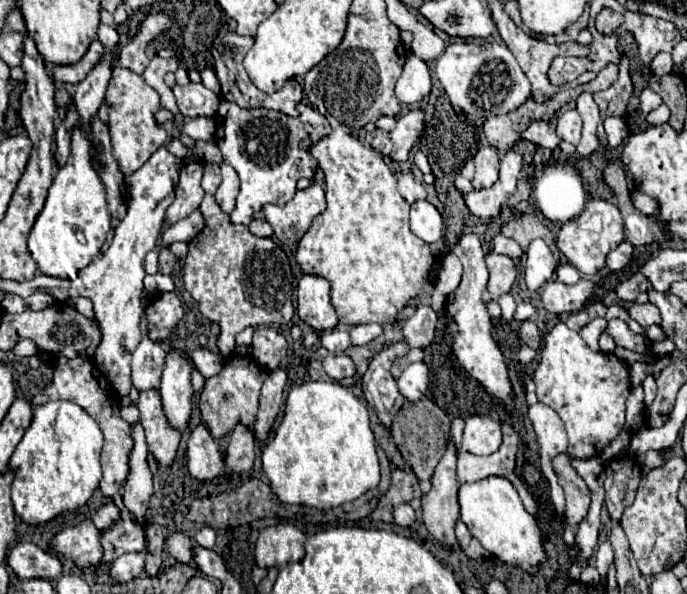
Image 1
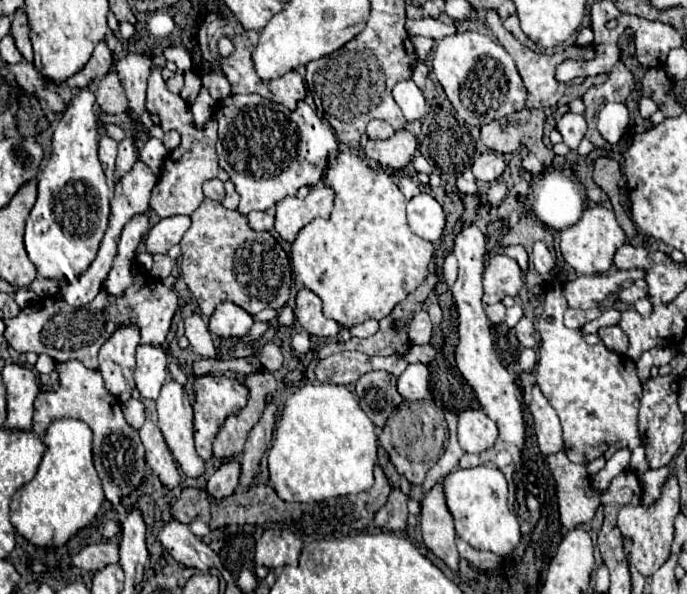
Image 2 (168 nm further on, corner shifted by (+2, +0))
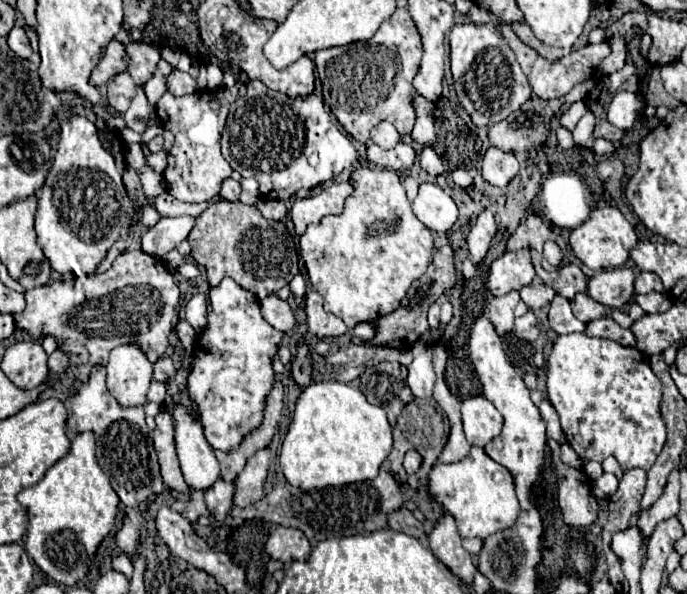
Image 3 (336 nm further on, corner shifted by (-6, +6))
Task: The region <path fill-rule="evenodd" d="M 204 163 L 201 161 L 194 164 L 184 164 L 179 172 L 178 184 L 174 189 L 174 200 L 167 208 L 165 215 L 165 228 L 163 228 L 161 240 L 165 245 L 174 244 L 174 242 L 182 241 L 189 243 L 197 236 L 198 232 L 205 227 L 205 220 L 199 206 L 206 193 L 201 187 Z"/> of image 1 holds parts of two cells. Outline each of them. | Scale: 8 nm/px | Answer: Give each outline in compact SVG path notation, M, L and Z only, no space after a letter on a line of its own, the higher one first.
M204 163L184 164L179 172L178 184L174 189L174 200L167 208L165 226L177 224L192 214L205 197L201 187Z
M197 209L184 220L179 220L177 224L165 226L162 231L161 240L165 245L174 244L177 241L189 243L204 227L204 217L201 210Z

